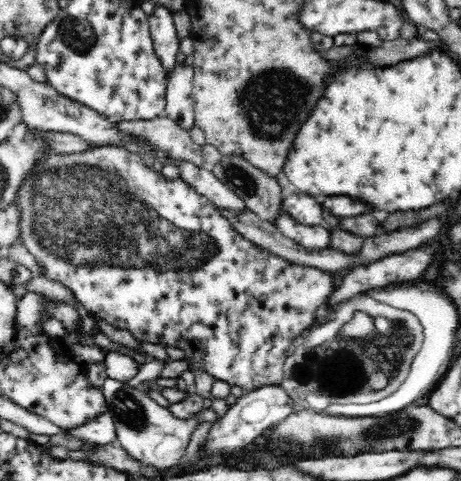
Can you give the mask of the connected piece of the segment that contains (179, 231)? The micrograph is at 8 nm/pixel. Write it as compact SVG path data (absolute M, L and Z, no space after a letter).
M109 145L91 148L83 154L49 154L19 188L16 201L22 213L19 241L44 268L42 275L45 278L62 283L72 290L84 309L116 328L126 329L136 340L183 349L187 359L192 361L197 370L210 374L214 379L225 381L230 386L237 385L245 392L265 385L279 385L282 382L283 366L289 357L289 347L296 337L315 323L317 308L327 301L339 285L340 280L337 281L334 274L323 272L316 267L295 265L245 239L235 231L229 220L219 215L216 205L208 197L199 195L179 177L171 181L165 179L160 171L145 165L142 155L123 147Z

